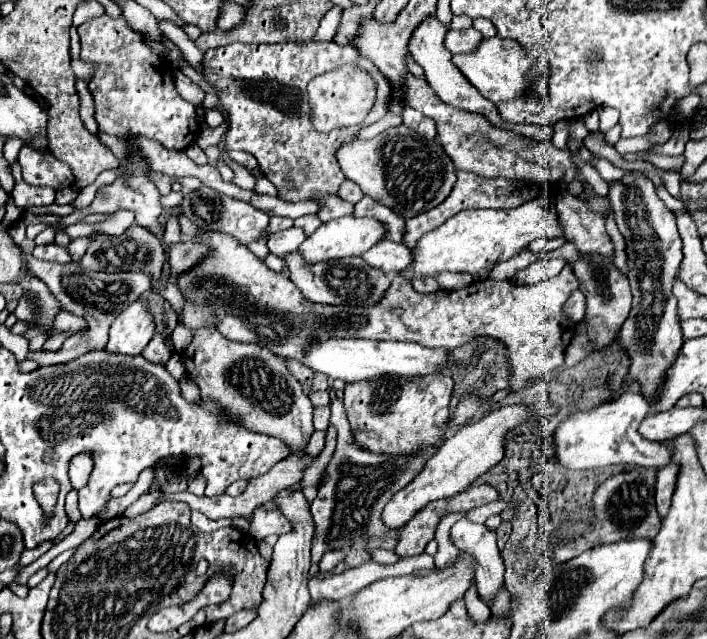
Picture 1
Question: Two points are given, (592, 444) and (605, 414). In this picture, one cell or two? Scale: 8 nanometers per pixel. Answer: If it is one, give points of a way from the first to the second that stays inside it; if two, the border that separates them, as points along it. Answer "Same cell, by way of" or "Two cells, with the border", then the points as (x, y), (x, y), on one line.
Same cell, by way of (597, 429)

